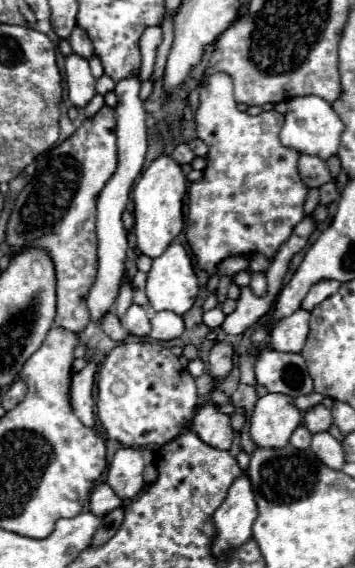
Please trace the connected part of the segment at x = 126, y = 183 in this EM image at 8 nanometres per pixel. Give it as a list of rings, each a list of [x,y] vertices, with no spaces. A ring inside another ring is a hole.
[[[127,78],[121,80],[115,86],[117,94],[117,170],[111,176],[111,180],[105,184],[101,196],[97,198],[97,238],[99,238],[99,268],[97,268],[97,278],[89,290],[87,296],[87,310],[91,314],[91,320],[101,322],[101,318],[113,308],[121,278],[125,274],[125,260],[127,260],[127,230],[123,228],[121,214],[125,212],[125,206],[129,202],[129,194],[133,188],[135,178],[141,174],[145,152],[147,152],[147,136],[145,136],[145,110],[143,102],[139,98],[139,88],[141,82],[139,78]]]

